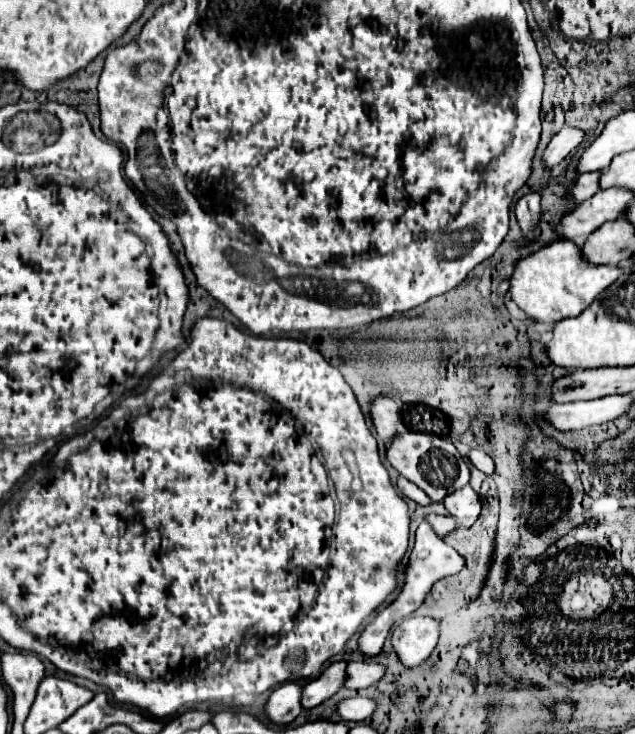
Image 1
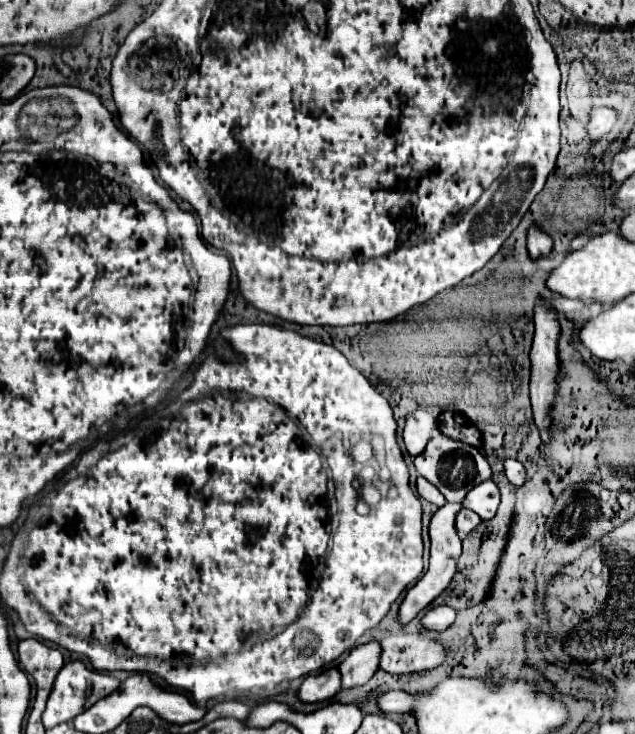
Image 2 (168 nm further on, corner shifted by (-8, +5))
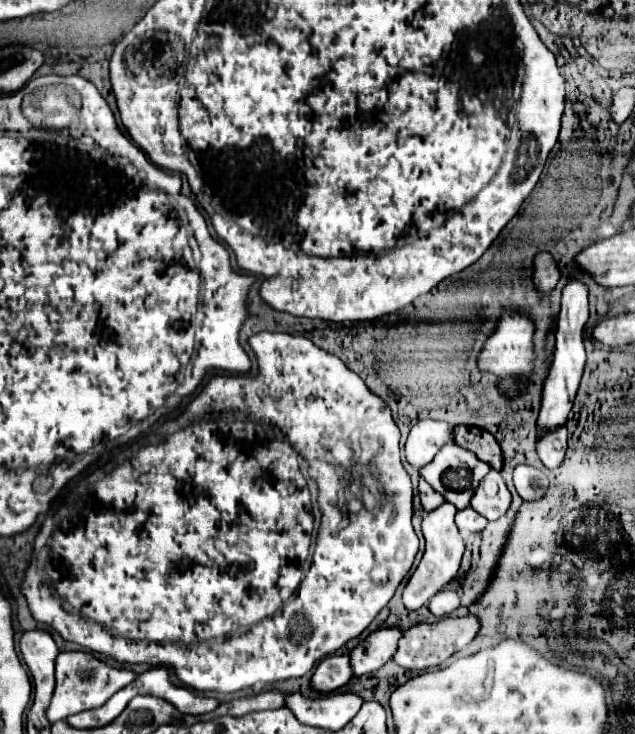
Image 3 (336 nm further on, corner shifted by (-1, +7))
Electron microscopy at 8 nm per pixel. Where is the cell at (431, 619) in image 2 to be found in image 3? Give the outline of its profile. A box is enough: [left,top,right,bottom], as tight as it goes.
[428,591,460,617]

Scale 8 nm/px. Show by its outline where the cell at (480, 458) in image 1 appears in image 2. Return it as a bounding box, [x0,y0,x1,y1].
[503,457,525,487]

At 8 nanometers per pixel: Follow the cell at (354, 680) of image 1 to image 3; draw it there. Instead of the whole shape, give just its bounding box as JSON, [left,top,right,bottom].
[394,615,480,669]

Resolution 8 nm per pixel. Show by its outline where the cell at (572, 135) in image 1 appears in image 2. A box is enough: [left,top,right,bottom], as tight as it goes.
[587,109,615,139]

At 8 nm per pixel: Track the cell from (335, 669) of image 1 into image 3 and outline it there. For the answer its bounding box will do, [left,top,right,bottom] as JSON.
[350,627,404,675]

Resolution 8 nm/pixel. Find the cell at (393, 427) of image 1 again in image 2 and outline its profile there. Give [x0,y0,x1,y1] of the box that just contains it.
[403,409,437,455]

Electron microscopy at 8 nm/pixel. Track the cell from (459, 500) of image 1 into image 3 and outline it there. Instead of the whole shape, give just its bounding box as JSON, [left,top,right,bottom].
[470,469,512,521]

